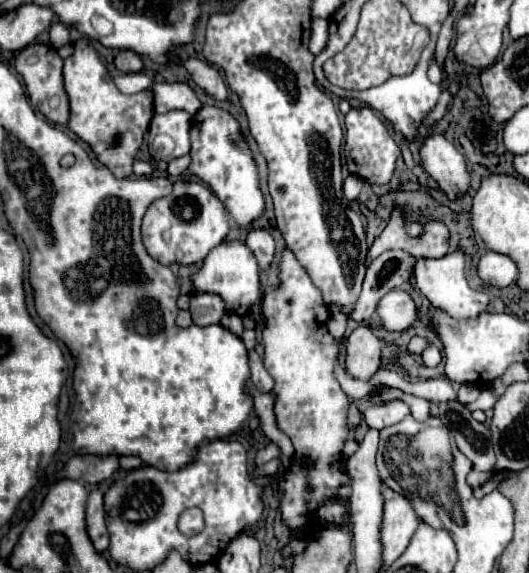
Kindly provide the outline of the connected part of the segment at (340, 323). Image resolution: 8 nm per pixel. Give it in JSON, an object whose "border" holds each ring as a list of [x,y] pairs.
{"border":[[[331,304],[331,306],[329,306],[329,314],[331,314],[329,324],[327,324],[329,334],[331,334],[335,340],[343,340],[343,334],[345,334],[345,328],[347,328],[347,320],[349,320],[347,312],[343,312],[341,306]]]}

